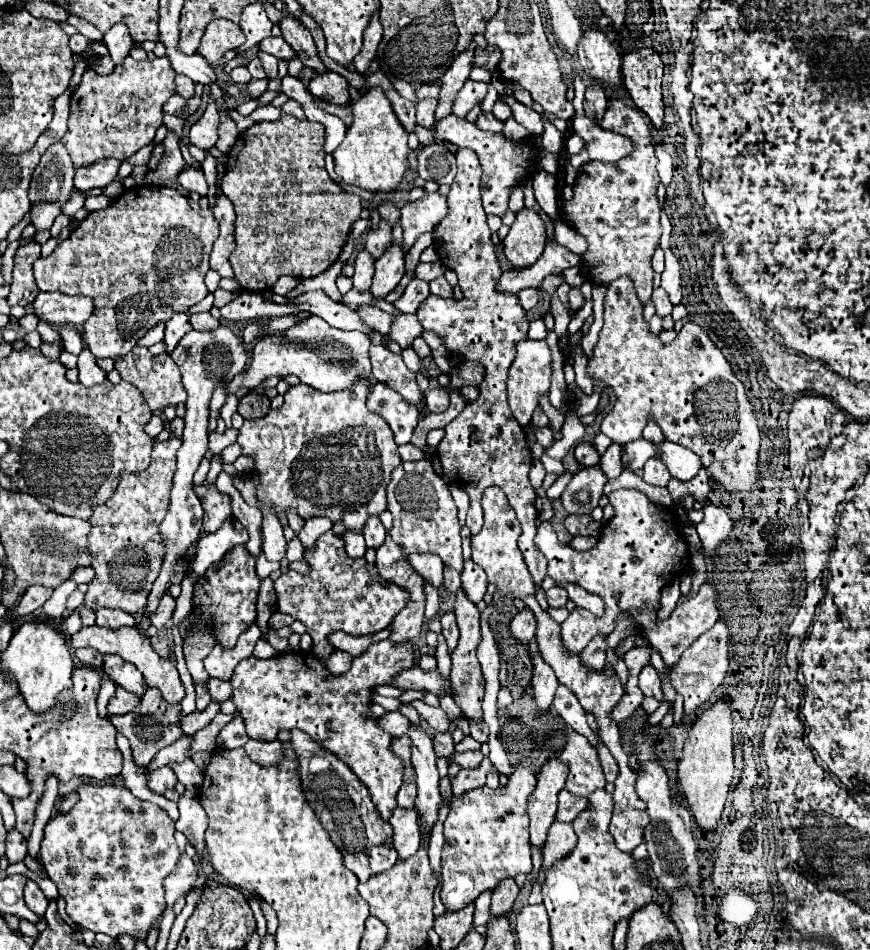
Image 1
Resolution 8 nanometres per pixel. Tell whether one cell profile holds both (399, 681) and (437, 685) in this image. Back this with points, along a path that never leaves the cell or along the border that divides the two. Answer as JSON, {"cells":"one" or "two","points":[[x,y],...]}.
{"cells":"one","points":[[418,679]]}

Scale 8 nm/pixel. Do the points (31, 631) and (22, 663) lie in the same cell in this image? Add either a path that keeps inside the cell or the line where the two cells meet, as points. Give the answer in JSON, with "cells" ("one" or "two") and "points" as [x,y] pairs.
{"cells":"one","points":[[28,657]]}

